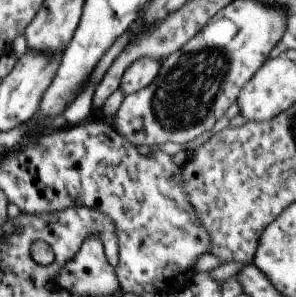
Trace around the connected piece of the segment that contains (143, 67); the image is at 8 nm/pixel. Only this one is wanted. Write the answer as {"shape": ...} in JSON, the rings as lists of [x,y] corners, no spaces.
{"shape":[[[146,57],[139,58],[124,71],[118,89],[124,96],[134,94],[148,86],[159,71],[159,61]]]}

